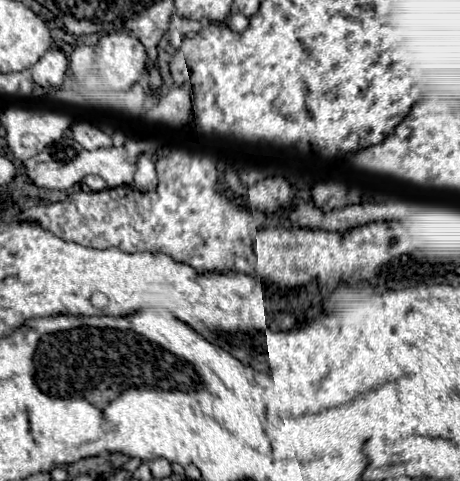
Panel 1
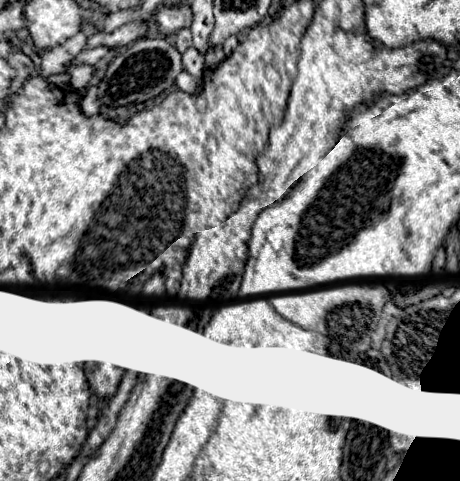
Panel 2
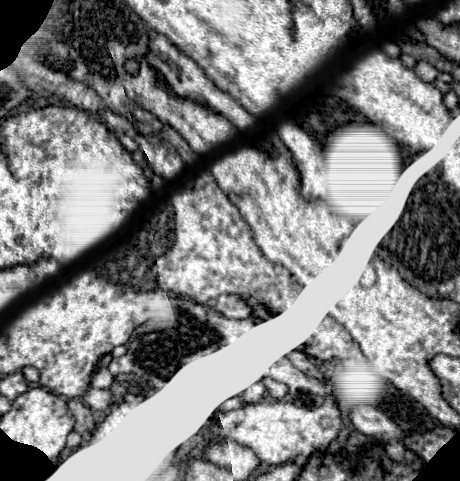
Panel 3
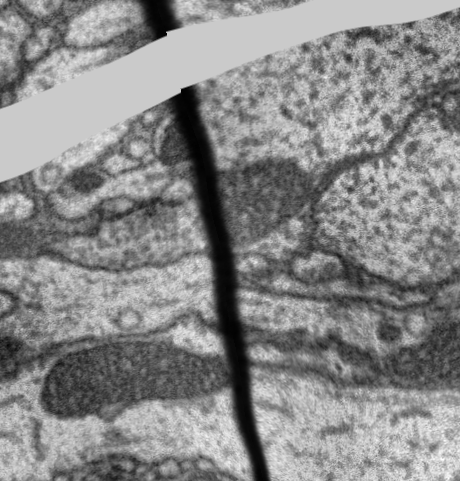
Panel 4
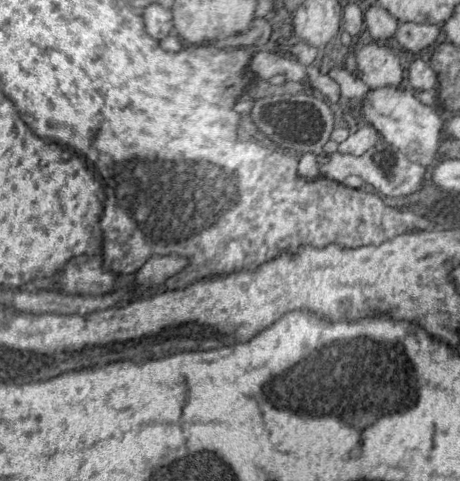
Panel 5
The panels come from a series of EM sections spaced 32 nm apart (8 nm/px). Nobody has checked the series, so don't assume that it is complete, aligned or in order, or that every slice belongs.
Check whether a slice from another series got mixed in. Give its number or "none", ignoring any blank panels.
none

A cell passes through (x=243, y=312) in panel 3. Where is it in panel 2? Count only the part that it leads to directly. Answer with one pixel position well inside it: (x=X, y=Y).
(x=183, y=82)

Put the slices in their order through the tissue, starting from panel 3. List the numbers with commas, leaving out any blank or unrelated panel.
3, 4, 1, 5, 2

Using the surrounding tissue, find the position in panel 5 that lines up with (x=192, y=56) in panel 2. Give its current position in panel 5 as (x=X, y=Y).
(x=330, y=151)

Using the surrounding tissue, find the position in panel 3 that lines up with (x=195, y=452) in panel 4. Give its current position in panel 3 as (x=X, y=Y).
(x=393, y=63)

